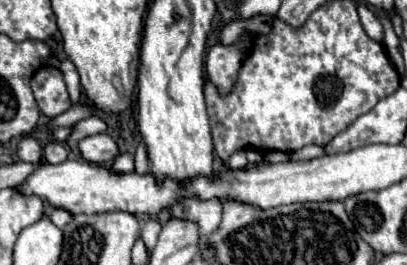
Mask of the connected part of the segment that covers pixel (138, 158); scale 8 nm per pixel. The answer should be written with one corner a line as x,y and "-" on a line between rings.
139,144
137,152
135,152
135,170
137,172
147,172
149,170
149,158
147,158
145,144

